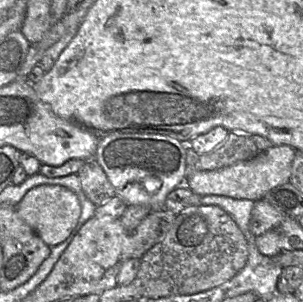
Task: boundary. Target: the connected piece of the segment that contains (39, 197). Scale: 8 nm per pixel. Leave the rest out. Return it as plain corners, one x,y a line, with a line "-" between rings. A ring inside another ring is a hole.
42,184
30,189
24,195
16,205
16,211
45,244
53,247
67,239
76,227
81,214
81,205
77,195
67,187

